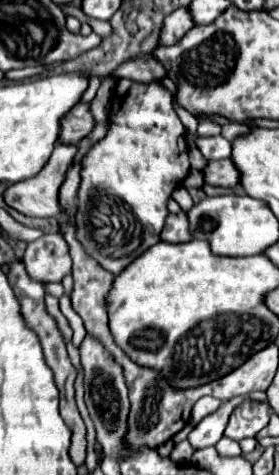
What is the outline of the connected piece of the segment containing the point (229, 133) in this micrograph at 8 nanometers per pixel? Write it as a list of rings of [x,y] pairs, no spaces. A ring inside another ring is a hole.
[[[227,124],[227,126],[223,126],[221,136],[223,136],[223,138],[227,138],[227,140],[231,142],[233,138],[241,136],[241,132],[243,132],[243,134],[247,134],[247,132],[249,132],[249,126],[245,126],[245,124]]]

